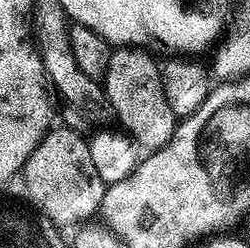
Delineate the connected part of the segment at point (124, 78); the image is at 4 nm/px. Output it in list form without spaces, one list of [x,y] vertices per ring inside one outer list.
[[[118,47],[108,59],[108,71],[104,78],[104,88],[112,103],[117,124],[123,125],[125,134],[142,151],[153,151],[164,147],[172,139],[176,118],[164,97],[162,70],[159,62],[153,61],[145,50],[132,47]]]

